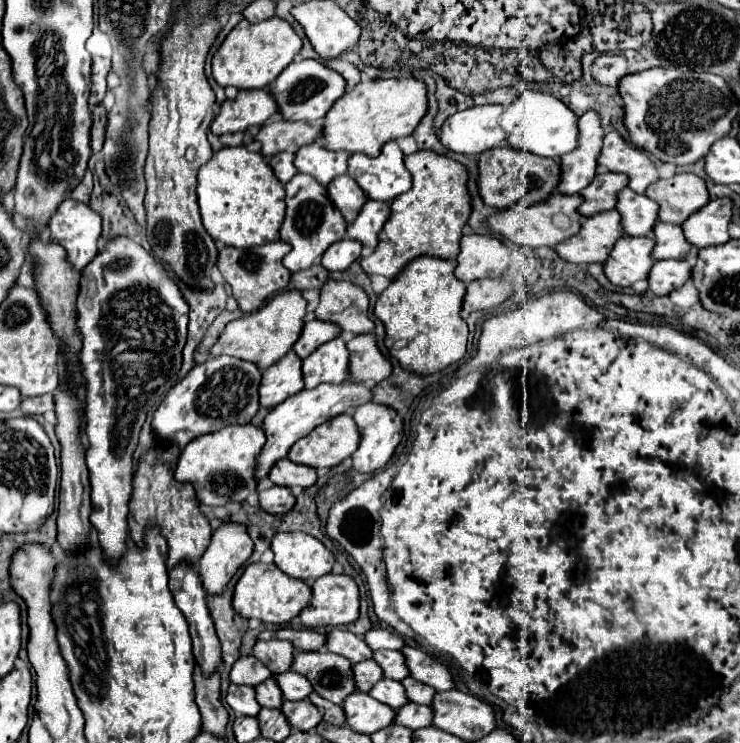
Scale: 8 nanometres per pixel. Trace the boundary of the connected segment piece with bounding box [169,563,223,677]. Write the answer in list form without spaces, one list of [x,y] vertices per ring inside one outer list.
[[[185,563],[177,565],[175,569],[171,569],[169,573],[169,589],[173,593],[173,599],[175,603],[179,605],[179,611],[185,615],[187,623],[189,623],[189,633],[191,633],[191,639],[193,639],[193,655],[195,655],[195,661],[199,663],[203,675],[211,675],[213,671],[217,671],[223,663],[223,653],[221,653],[221,643],[219,643],[219,637],[215,633],[215,625],[211,621],[211,615],[209,615],[209,609],[207,609],[207,593],[199,581],[199,575],[197,575],[197,569],[195,567],[189,567]]]

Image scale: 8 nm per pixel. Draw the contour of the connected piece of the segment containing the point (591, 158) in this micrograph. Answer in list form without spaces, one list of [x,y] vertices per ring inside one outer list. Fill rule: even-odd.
[[[587,111],[579,117],[579,141],[577,147],[563,157],[559,157],[559,185],[557,193],[575,195],[585,189],[595,177],[597,155],[603,145],[603,129],[599,115],[595,111]]]

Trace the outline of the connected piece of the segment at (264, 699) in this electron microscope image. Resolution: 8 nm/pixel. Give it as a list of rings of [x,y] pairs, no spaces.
[[[269,677],[267,681],[263,681],[259,687],[255,687],[257,691],[257,701],[261,703],[261,707],[281,707],[283,703],[283,693],[275,681],[275,677]]]

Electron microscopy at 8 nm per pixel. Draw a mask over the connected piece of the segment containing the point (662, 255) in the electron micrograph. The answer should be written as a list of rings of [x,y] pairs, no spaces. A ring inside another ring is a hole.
[[[657,223],[653,227],[653,237],[655,237],[655,247],[651,257],[655,261],[661,259],[685,259],[689,253],[691,245],[685,241],[683,231],[679,225],[671,223]]]

